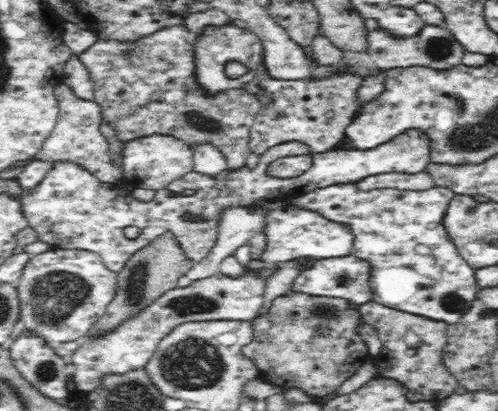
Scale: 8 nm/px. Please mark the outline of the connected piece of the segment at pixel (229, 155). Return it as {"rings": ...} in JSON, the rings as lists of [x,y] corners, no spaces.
{"rings":[[[181,21],[180,24],[164,26],[148,38],[135,43],[117,43],[98,37],[93,46],[77,58],[90,73],[95,88],[95,102],[101,106],[103,116],[116,127],[122,141],[162,135],[181,140],[187,145],[209,142],[219,146],[220,152],[226,155],[228,169],[240,168],[245,166],[246,158],[251,152],[251,128],[263,110],[263,101],[245,89],[228,91],[212,101],[204,98],[193,82],[193,44],[196,36],[197,33]]]}

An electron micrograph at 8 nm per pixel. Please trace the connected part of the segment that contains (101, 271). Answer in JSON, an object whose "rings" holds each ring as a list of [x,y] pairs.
{"rings":[[[52,249],[32,255],[22,268],[16,286],[20,335],[32,335],[45,346],[54,342],[82,341],[105,313],[118,288],[117,273],[106,268],[93,252],[76,249]]]}

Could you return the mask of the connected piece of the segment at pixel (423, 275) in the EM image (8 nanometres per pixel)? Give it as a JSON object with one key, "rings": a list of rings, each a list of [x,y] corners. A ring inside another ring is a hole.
{"rings":[[[350,183],[318,188],[269,212],[261,206],[228,210],[220,223],[215,247],[185,275],[194,282],[220,273],[221,262],[226,257],[234,255],[238,248],[248,245],[254,235],[262,232],[266,244],[257,259],[266,265],[308,256],[327,259],[355,254],[372,265],[370,283],[376,302],[448,326],[459,324],[482,288],[478,286],[475,268],[464,260],[442,224],[444,212],[454,196],[454,191],[447,186],[404,191],[362,189],[359,184]]]}

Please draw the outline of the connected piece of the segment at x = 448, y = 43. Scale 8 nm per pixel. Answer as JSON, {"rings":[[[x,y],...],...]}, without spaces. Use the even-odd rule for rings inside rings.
{"rings":[[[424,24],[412,36],[398,36],[387,28],[379,27],[370,32],[370,46],[373,67],[384,72],[396,67],[426,67],[447,71],[462,65],[462,58],[467,52],[445,26],[436,24]]]}

